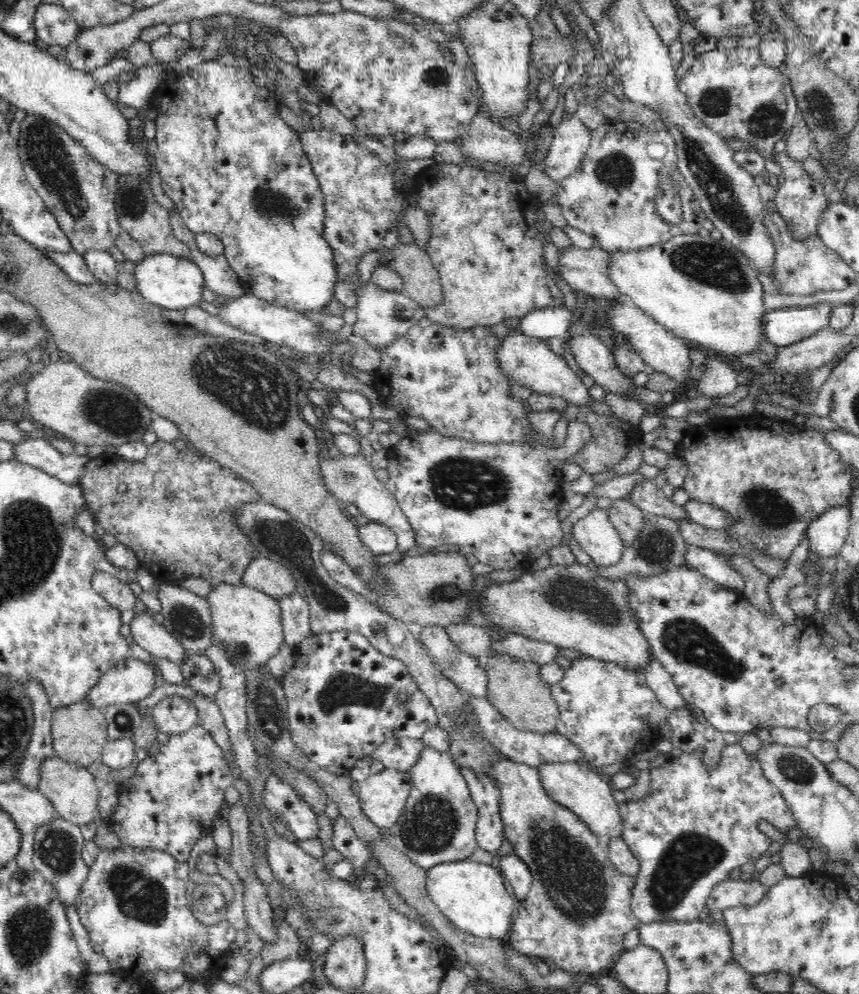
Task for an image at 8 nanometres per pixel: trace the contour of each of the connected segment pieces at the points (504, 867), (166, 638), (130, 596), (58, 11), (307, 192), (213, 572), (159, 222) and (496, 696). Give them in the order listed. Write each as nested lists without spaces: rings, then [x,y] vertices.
[[[516,854],[504,855],[500,860],[496,859],[496,865],[502,876],[506,878],[506,882],[510,882],[514,896],[523,901],[528,896],[533,881],[528,865]]]
[[[152,613],[136,614],[129,625],[134,644],[148,651],[154,660],[167,658],[181,666],[185,656],[190,654],[182,643],[154,621]]]
[[[100,573],[94,576],[92,586],[111,606],[120,611],[132,610],[138,600],[138,596],[130,589],[129,584],[122,583],[118,578],[110,574]]]
[[[42,3],[36,9],[34,28],[37,38],[44,44],[58,44],[64,50],[76,40],[82,30],[63,6],[48,3]]]
[[[217,60],[204,61],[201,67],[188,70],[180,70],[177,67],[170,68],[170,76],[167,81],[159,86],[158,94],[149,103],[150,110],[156,112],[156,150],[152,160],[160,175],[161,186],[168,198],[176,205],[182,223],[194,235],[208,233],[216,235],[224,245],[223,255],[228,259],[230,266],[236,271],[242,286],[244,295],[254,295],[263,301],[274,305],[286,307],[298,312],[321,312],[334,296],[337,284],[336,265],[334,264],[334,253],[330,245],[324,239],[325,202],[321,193],[317,176],[312,171],[310,159],[304,153],[304,147],[300,141],[300,135],[292,130],[284,120],[280,118],[280,104],[272,87],[260,88],[252,79],[251,72],[238,66],[225,66]]]
[[[158,440],[148,448],[146,458],[138,462],[128,461],[117,455],[111,457],[101,454],[91,458],[84,465],[84,470],[78,484],[82,487],[83,495],[87,502],[87,509],[93,514],[94,520],[105,530],[105,534],[112,535],[118,543],[128,545],[136,553],[140,562],[140,569],[150,572],[158,583],[175,584],[189,577],[199,577],[208,580],[213,586],[220,584],[241,586],[243,585],[242,578],[244,572],[246,572],[246,568],[250,566],[252,559],[258,557],[257,550],[250,544],[248,537],[242,534],[242,531],[237,527],[235,516],[237,515],[238,507],[249,502],[262,500],[259,492],[252,486],[251,482],[248,482],[248,480],[240,476],[237,472],[222,466],[216,460],[206,457],[200,452],[193,453],[190,450],[179,450],[172,443]]]
[[[140,180],[121,183],[115,203],[122,231],[125,231],[134,241],[138,241],[146,255],[168,253],[179,259],[186,258],[192,261],[190,247],[174,237],[169,211],[156,202],[150,183]]]
[[[492,656],[484,660],[488,675],[487,700],[518,730],[538,734],[557,730],[559,708],[552,697],[550,685],[540,678],[537,662],[524,662],[511,656]]]

